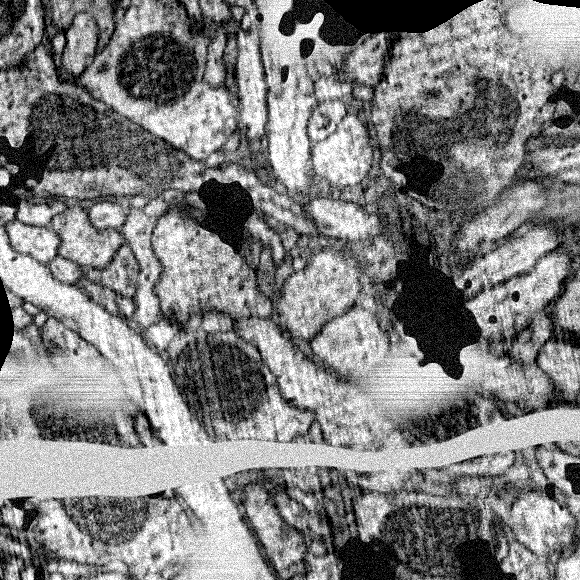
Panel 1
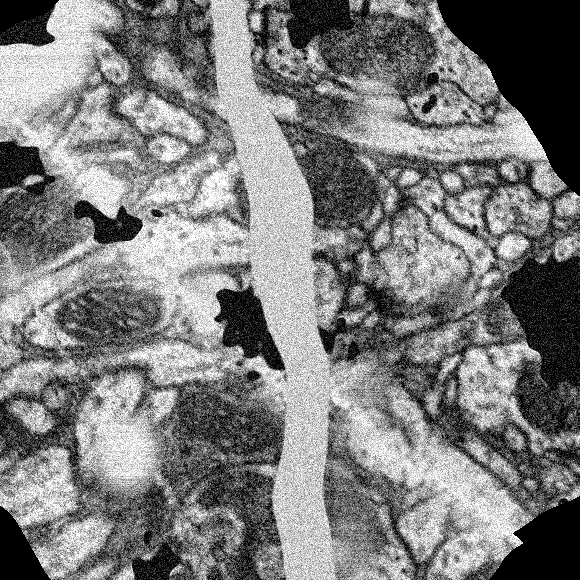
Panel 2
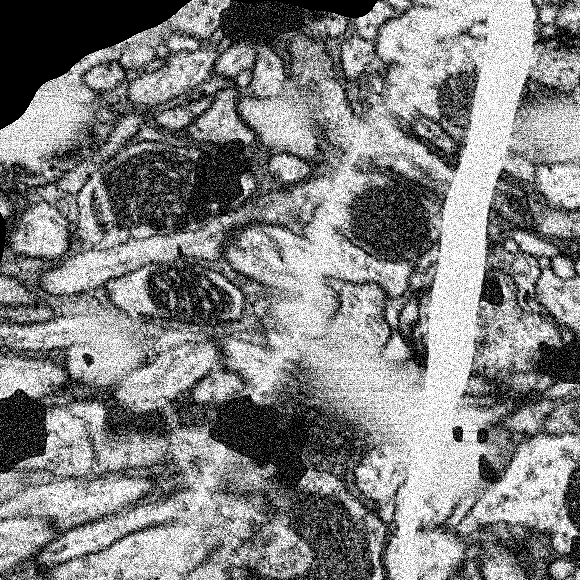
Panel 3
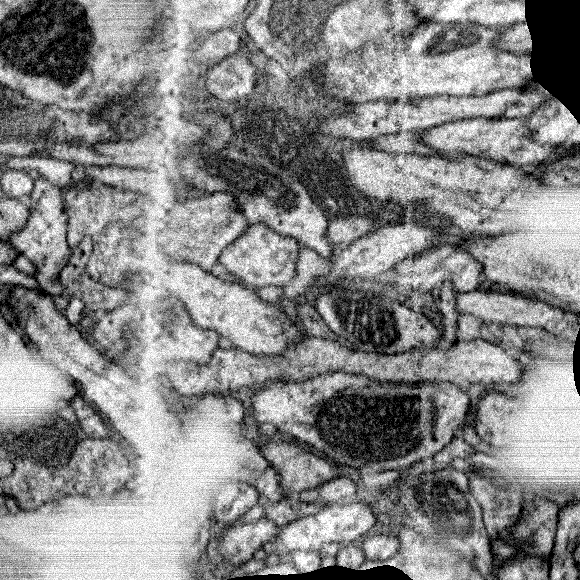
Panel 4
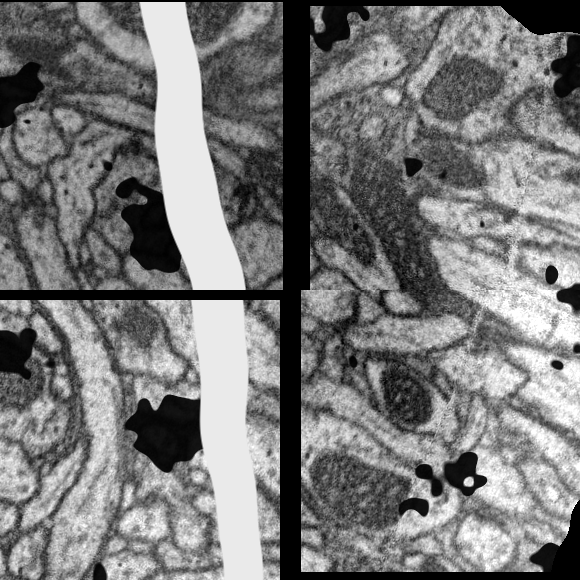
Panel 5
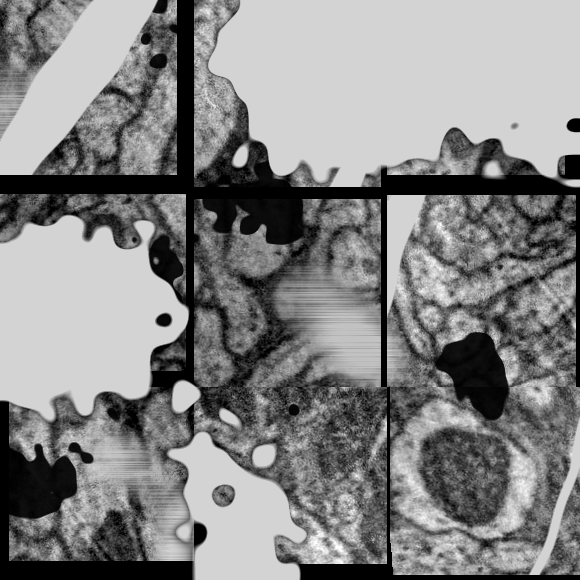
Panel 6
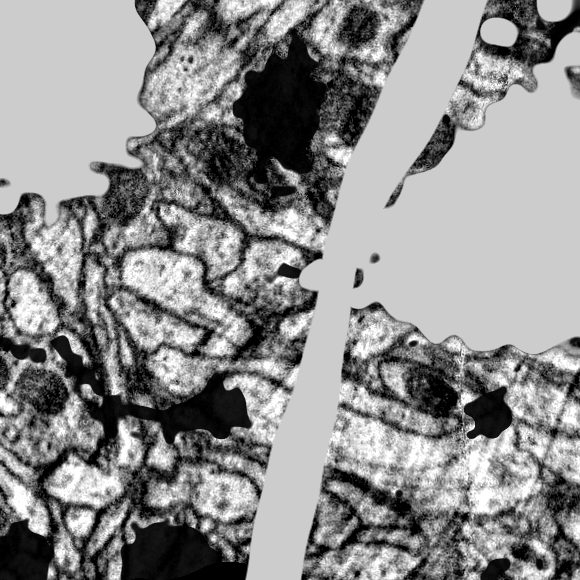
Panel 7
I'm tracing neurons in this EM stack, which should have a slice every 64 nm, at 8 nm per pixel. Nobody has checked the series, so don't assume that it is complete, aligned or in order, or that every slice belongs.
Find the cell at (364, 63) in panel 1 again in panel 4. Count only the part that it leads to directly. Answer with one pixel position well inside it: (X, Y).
(218, 1)

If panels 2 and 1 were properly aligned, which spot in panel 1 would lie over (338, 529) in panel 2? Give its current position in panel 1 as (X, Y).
(420, 117)

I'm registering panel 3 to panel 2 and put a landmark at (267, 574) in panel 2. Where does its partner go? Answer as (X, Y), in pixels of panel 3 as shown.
(278, 572)

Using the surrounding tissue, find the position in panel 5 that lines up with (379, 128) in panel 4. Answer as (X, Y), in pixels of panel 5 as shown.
(490, 231)

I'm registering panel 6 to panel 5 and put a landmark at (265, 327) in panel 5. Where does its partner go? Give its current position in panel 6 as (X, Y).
(152, 73)

